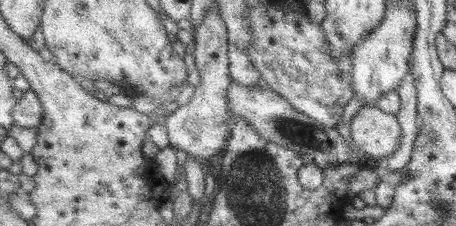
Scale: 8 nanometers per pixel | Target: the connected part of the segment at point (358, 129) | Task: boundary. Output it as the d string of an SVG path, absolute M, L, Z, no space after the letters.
M363 106L350 121L350 136L358 149L362 149L371 159L384 160L395 153L400 144L402 129L396 116L381 111L377 106Z

